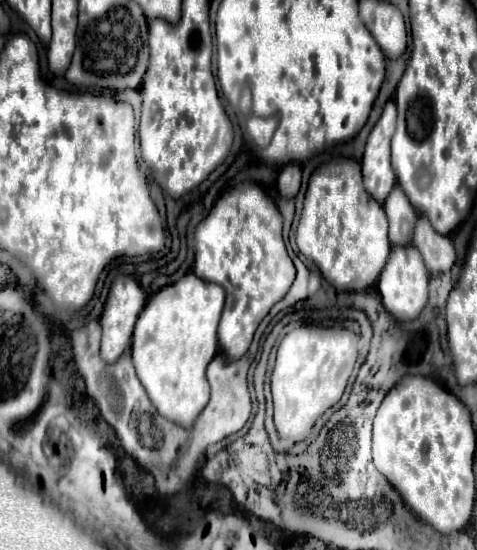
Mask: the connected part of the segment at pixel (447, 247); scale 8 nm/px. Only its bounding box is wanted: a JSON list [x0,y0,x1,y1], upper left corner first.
[412,215,456,275]

